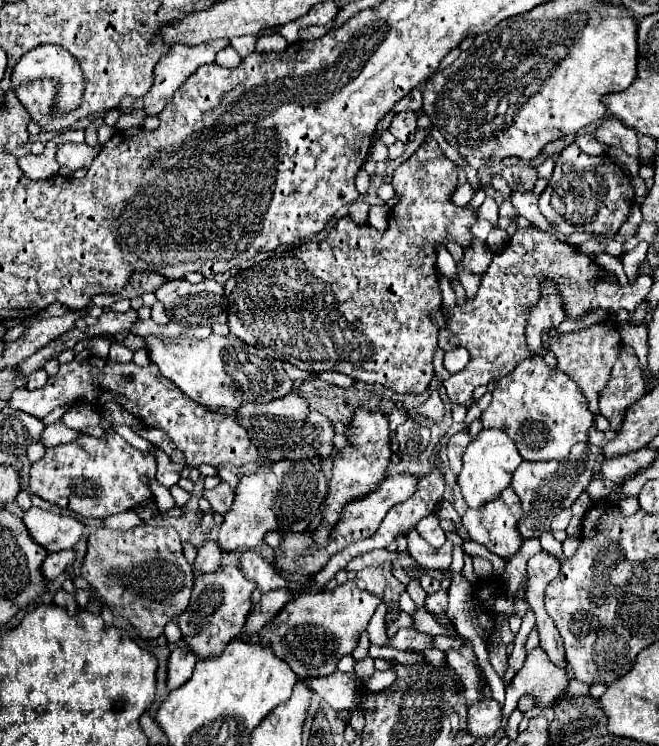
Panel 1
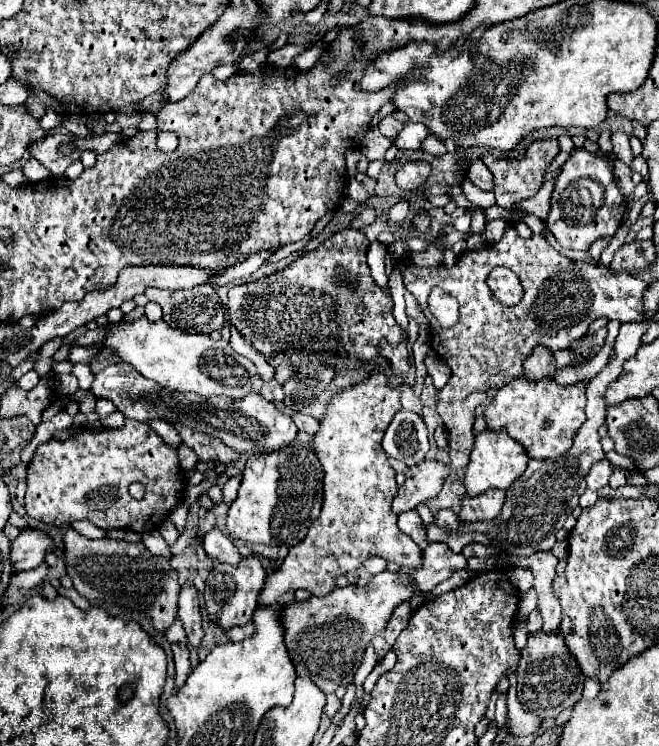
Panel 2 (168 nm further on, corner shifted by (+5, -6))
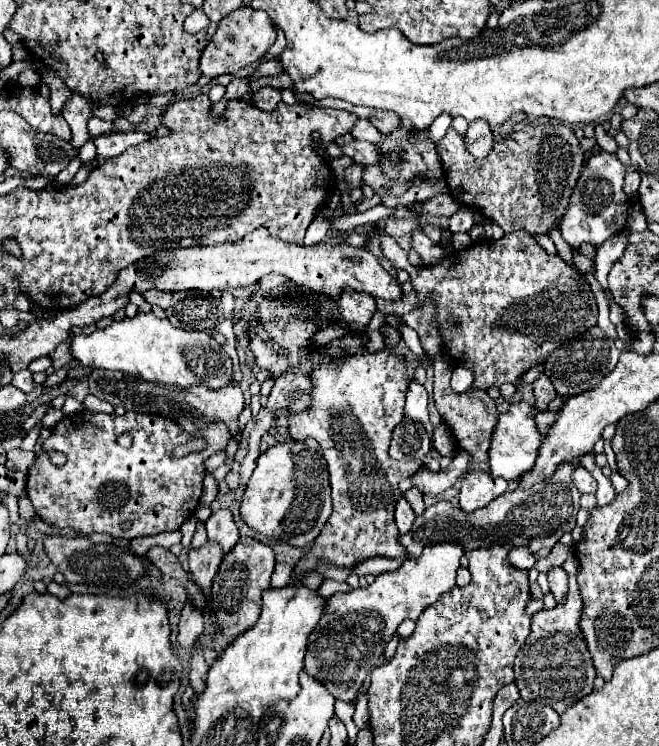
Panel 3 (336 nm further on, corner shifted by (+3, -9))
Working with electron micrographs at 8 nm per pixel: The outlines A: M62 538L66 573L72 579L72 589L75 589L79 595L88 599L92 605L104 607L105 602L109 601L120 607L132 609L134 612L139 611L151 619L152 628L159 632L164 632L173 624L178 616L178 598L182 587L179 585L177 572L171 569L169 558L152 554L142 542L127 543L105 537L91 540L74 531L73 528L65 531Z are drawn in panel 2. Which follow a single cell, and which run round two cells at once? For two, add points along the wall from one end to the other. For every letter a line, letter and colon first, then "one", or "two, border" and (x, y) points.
A: one

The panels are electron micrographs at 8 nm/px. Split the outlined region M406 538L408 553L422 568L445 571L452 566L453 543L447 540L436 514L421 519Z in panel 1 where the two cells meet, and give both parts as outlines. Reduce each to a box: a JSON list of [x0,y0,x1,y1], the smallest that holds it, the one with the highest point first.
[[416,514,446,548],[406,528,453,571]]

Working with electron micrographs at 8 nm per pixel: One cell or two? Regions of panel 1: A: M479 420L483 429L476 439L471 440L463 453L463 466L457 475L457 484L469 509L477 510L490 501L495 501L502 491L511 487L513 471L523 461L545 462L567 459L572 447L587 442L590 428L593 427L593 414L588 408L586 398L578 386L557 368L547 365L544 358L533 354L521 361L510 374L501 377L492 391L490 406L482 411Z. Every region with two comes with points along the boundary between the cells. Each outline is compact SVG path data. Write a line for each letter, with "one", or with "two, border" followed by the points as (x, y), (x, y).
A: two, border (483, 429), (490, 427), (501, 429), (513, 442), (523, 460)

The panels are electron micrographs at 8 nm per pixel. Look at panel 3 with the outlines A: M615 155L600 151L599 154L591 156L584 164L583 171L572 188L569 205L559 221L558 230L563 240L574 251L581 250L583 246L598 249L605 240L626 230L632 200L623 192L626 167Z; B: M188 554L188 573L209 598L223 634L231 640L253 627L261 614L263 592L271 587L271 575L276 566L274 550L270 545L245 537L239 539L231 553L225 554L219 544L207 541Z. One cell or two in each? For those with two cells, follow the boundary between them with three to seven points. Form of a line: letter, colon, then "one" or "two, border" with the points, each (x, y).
A: one
B: two, border (225, 554), (212, 578), (209, 597)

